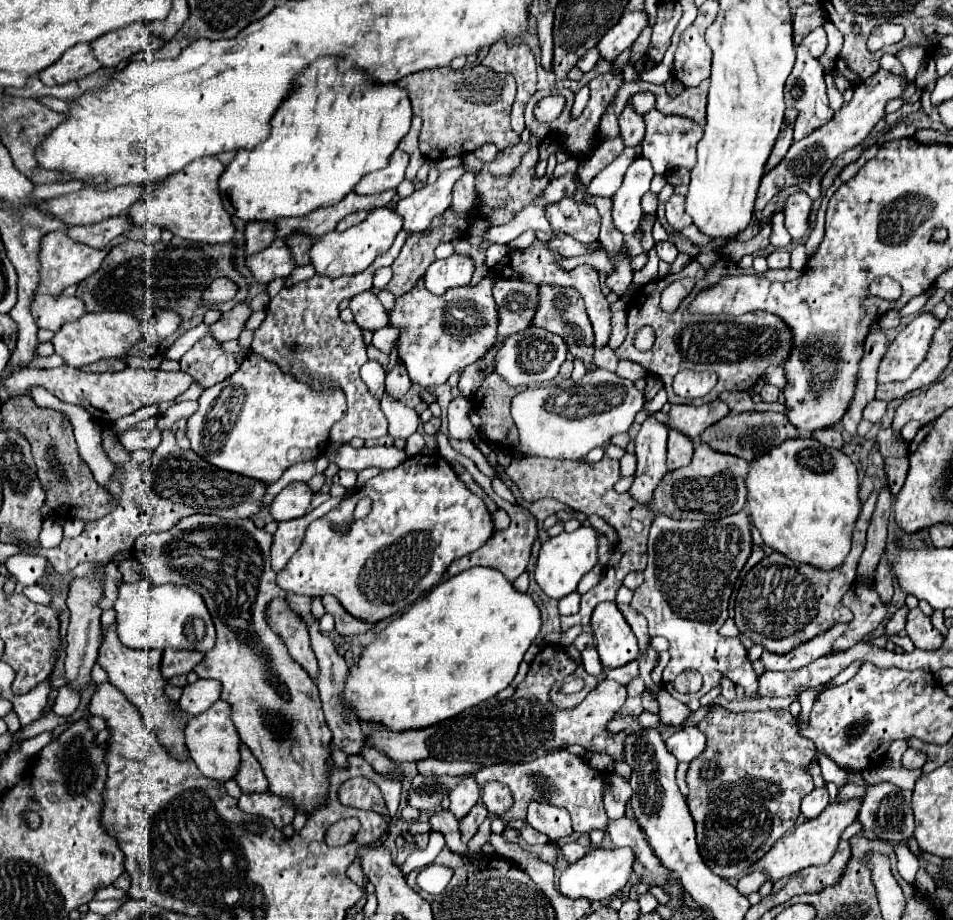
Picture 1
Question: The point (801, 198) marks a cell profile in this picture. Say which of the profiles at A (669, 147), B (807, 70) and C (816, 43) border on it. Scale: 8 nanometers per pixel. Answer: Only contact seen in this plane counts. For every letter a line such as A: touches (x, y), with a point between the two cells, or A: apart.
A: apart
B: apart
C: apart

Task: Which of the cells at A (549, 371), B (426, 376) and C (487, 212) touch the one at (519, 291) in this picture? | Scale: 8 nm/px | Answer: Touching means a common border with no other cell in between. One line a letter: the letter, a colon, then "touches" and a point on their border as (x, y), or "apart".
A: touches (515, 333)
B: touches (496, 311)
C: apart

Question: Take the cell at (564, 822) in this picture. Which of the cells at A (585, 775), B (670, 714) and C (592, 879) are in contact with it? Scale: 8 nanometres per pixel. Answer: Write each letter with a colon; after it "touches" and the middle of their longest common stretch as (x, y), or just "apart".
A: touches (552, 805)
B: apart
C: apart

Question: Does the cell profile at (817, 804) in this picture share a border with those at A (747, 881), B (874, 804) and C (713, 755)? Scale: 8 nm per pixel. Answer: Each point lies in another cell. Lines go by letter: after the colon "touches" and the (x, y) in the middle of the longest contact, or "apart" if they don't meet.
A: apart
B: apart
C: touches (802, 799)

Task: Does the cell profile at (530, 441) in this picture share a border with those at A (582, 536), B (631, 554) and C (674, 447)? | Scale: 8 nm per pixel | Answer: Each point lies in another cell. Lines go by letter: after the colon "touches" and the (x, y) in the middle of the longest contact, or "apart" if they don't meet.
A: apart
B: touches (549, 458)
C: apart

